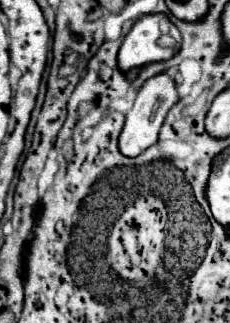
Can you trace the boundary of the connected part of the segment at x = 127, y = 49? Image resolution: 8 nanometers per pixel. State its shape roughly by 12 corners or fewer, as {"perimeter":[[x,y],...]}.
{"perimeter":[[142,16],[118,52],[124,74],[168,60],[174,50],[148,46],[160,28]]}

